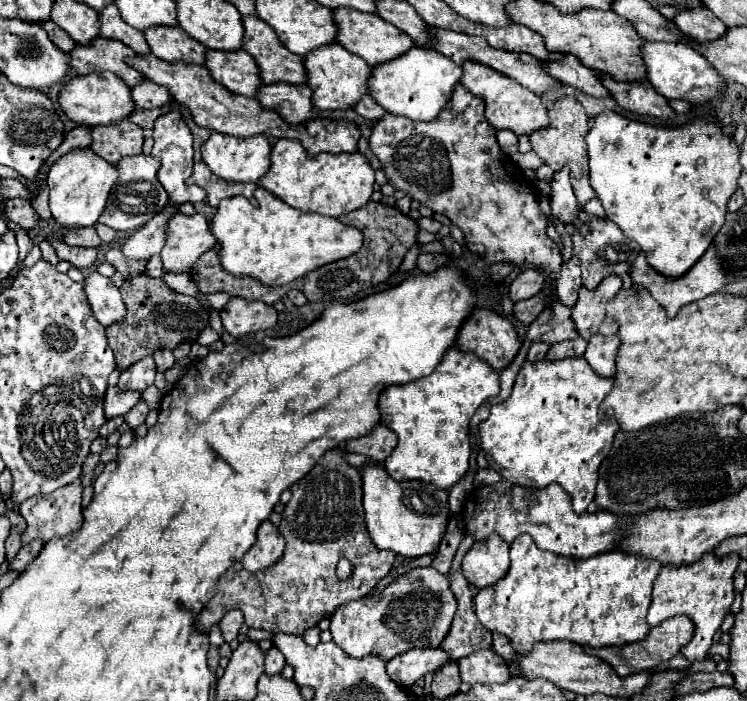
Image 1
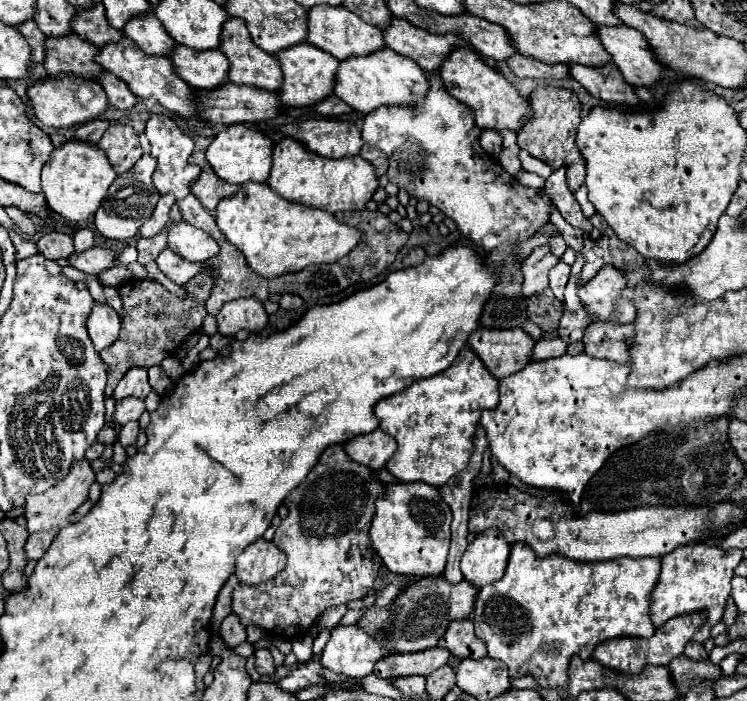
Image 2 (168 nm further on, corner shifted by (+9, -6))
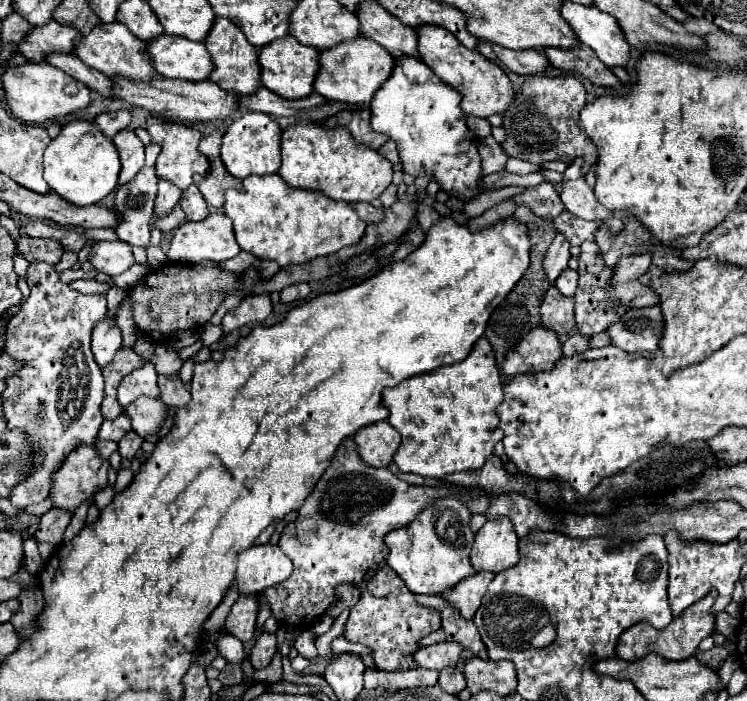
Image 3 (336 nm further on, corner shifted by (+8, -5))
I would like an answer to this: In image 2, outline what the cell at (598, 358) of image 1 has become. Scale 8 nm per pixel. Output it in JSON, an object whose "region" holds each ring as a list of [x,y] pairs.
{"region":[[[593,322],[583,336],[585,354],[593,358],[607,358],[613,362],[627,362],[629,348],[635,340],[635,324]]]}

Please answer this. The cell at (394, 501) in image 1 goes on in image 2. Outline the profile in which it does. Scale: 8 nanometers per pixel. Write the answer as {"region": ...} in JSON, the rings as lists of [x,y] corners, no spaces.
{"region":[[[423,482],[393,484],[393,486],[387,486],[385,496],[377,500],[377,514],[373,518],[369,534],[371,534],[375,552],[381,556],[383,564],[393,574],[411,576],[415,580],[443,576],[443,570],[447,564],[449,542],[451,542],[451,508],[447,506],[447,502],[443,502],[443,498],[435,486],[427,486]]]}

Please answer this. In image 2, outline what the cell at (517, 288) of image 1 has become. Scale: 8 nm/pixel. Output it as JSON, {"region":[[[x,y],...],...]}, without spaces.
{"region":[[[537,246],[523,262],[523,296],[529,298],[533,294],[543,292],[549,286],[549,270],[559,262],[557,256],[551,254],[549,246]]]}

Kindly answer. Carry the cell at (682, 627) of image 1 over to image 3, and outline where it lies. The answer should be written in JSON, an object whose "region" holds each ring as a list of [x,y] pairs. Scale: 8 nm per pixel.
{"region":[[[708,593],[708,597],[690,605],[666,629],[652,629],[648,623],[638,623],[638,625],[626,629],[618,639],[616,657],[624,659],[624,661],[640,661],[648,653],[656,653],[656,655],[660,655],[664,659],[672,659],[672,661],[682,661],[682,659],[692,657],[692,653],[698,649],[698,643],[704,637],[712,635],[714,615],[710,613],[710,607],[712,607],[714,601],[716,601],[716,593]]]}

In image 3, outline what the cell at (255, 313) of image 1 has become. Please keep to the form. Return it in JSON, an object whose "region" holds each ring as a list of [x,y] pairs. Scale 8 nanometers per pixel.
{"region":[[[268,293],[262,295],[248,295],[236,309],[228,311],[222,319],[224,333],[232,329],[240,329],[248,323],[262,323],[272,313],[272,301]]]}

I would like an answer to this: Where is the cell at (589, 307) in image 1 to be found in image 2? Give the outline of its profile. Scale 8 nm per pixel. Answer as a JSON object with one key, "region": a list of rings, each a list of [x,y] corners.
{"region":[[[603,266],[603,270],[599,270],[599,274],[595,278],[591,278],[591,282],[587,282],[579,288],[579,298],[585,304],[585,310],[591,314],[593,320],[627,324],[627,322],[635,320],[635,306],[631,300],[621,296],[621,290],[625,286],[627,286],[627,278],[623,276],[621,270],[615,270],[615,266]]]}

